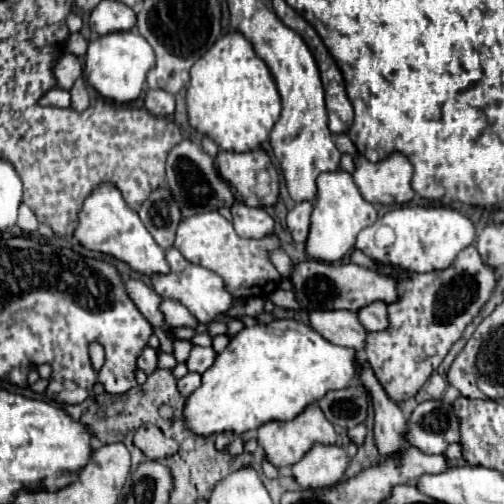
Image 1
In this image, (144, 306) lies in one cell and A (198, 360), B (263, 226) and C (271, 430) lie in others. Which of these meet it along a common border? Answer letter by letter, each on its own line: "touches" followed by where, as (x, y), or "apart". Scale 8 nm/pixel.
A: apart
B: apart
C: apart

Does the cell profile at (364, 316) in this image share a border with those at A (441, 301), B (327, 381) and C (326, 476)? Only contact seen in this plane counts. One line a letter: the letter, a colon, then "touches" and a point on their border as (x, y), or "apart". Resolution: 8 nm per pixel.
A: touches (386, 325)
B: apart
C: apart

